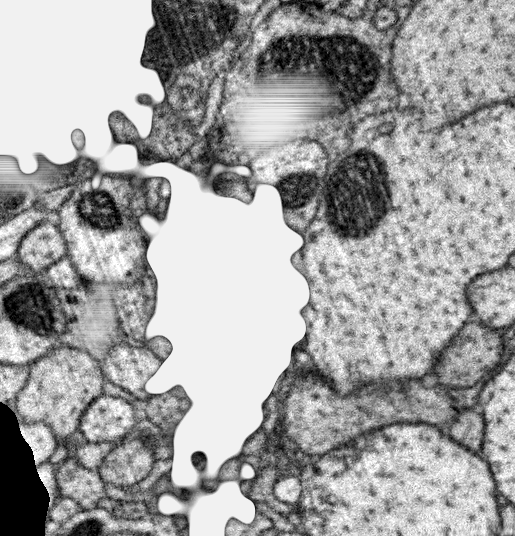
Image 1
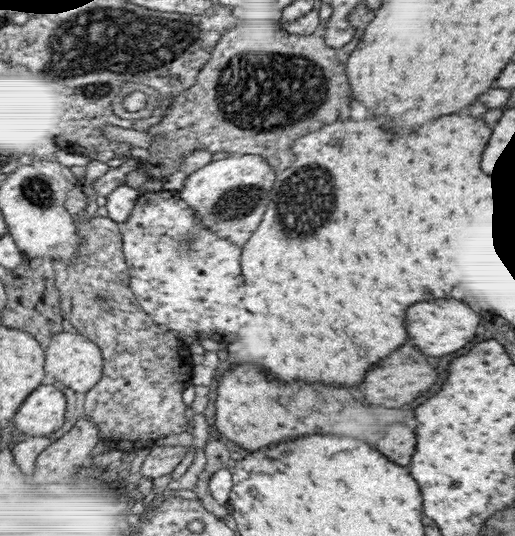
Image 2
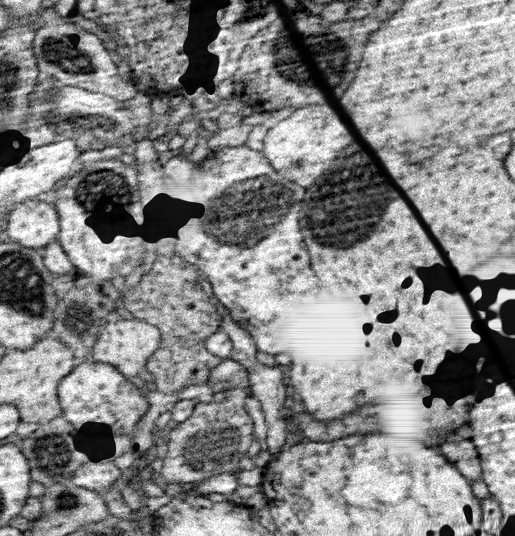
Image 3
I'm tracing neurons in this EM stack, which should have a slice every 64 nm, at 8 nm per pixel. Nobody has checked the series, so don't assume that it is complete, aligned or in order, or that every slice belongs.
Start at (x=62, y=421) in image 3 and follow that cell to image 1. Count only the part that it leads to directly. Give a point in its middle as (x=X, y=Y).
(x=127, y=466)

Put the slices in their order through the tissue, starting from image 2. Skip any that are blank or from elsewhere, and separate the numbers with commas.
2, 1, 3

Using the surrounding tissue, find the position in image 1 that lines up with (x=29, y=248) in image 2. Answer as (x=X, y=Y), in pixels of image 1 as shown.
(x=84, y=266)

